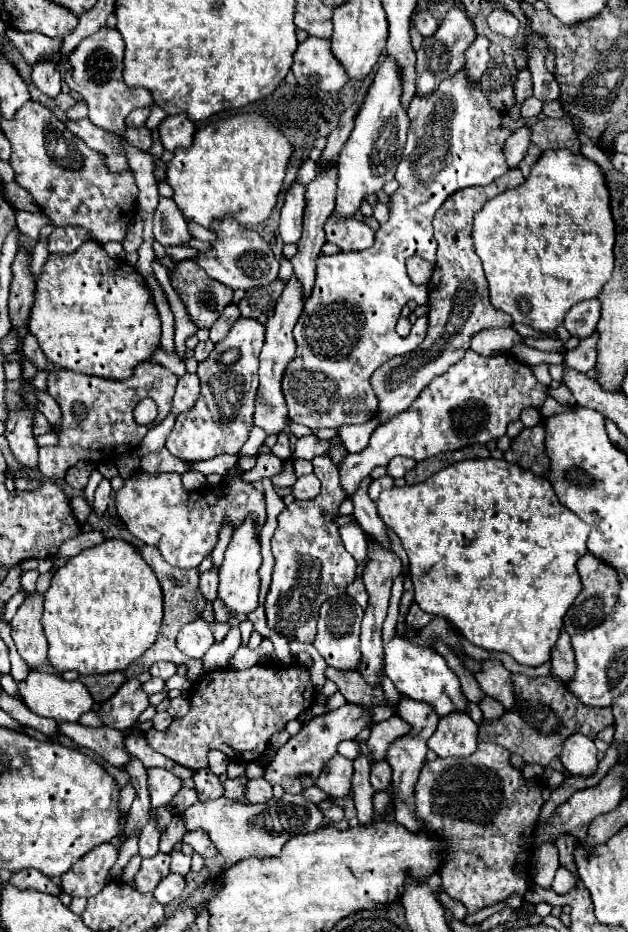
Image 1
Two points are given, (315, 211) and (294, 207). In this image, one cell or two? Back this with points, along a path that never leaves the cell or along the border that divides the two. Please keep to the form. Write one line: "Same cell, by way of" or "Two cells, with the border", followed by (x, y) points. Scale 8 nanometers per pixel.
Two cells, with the border (298, 244), (298, 241), (300, 241), (303, 233), (303, 216), (304, 209), (306, 206), (305, 184)

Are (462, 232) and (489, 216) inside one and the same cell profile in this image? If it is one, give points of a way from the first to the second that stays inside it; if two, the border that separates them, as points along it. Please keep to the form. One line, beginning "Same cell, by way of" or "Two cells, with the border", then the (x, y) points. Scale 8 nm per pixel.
Two cells, with the border (487, 281), (483, 263), (474, 247), (472, 237), (474, 217), (490, 199), (501, 195), (504, 191), (520, 187), (524, 183), (525, 178)

